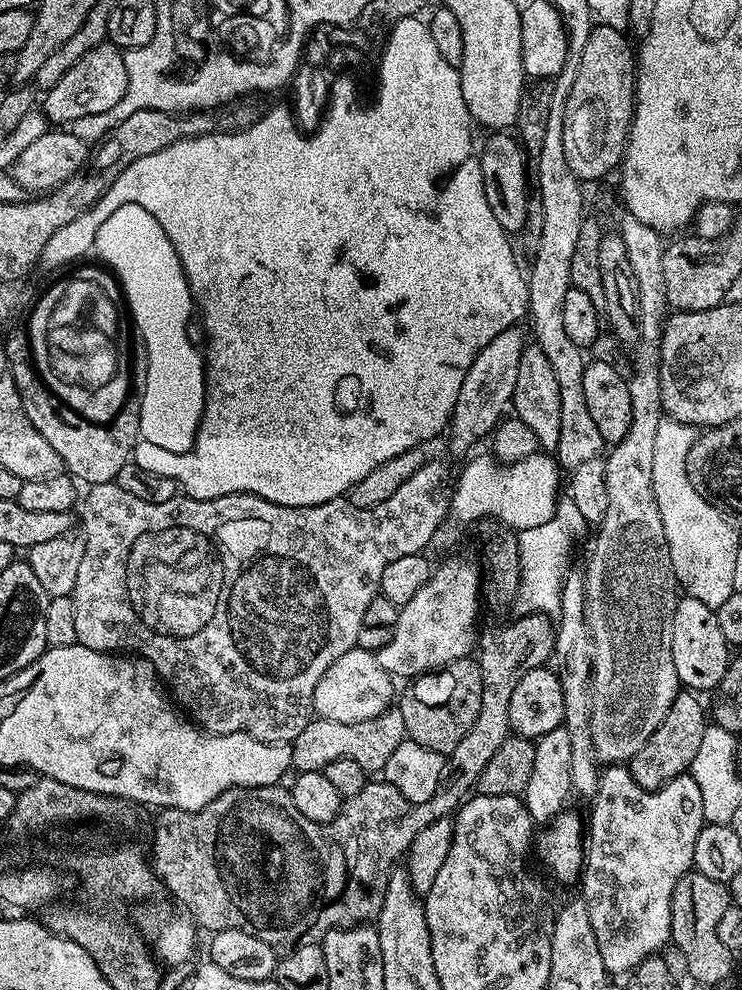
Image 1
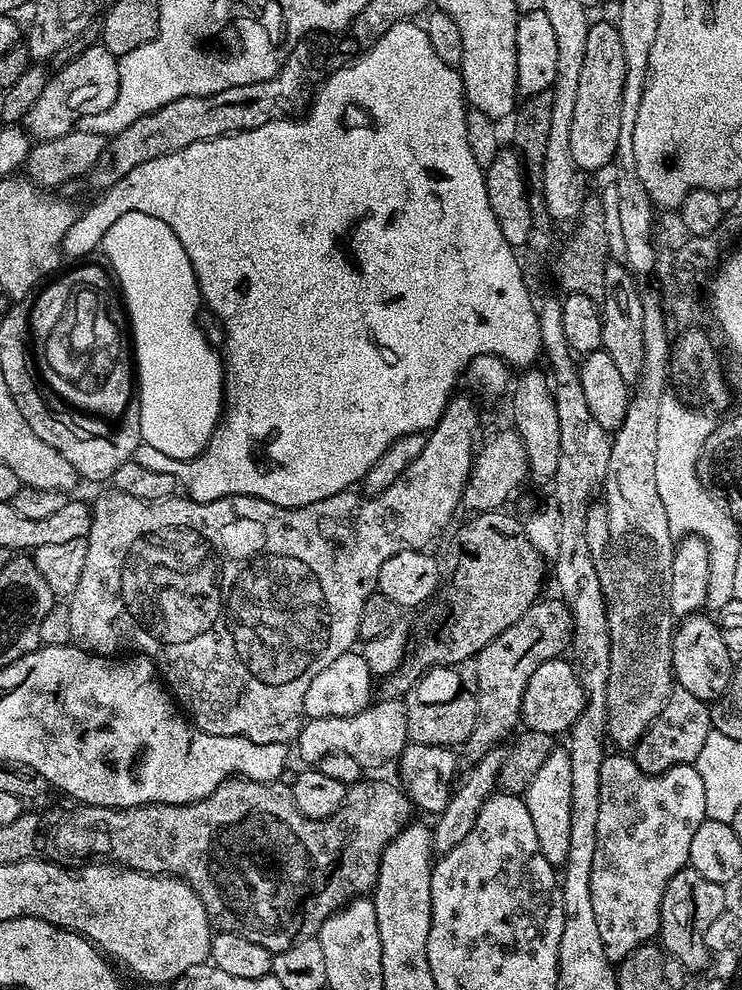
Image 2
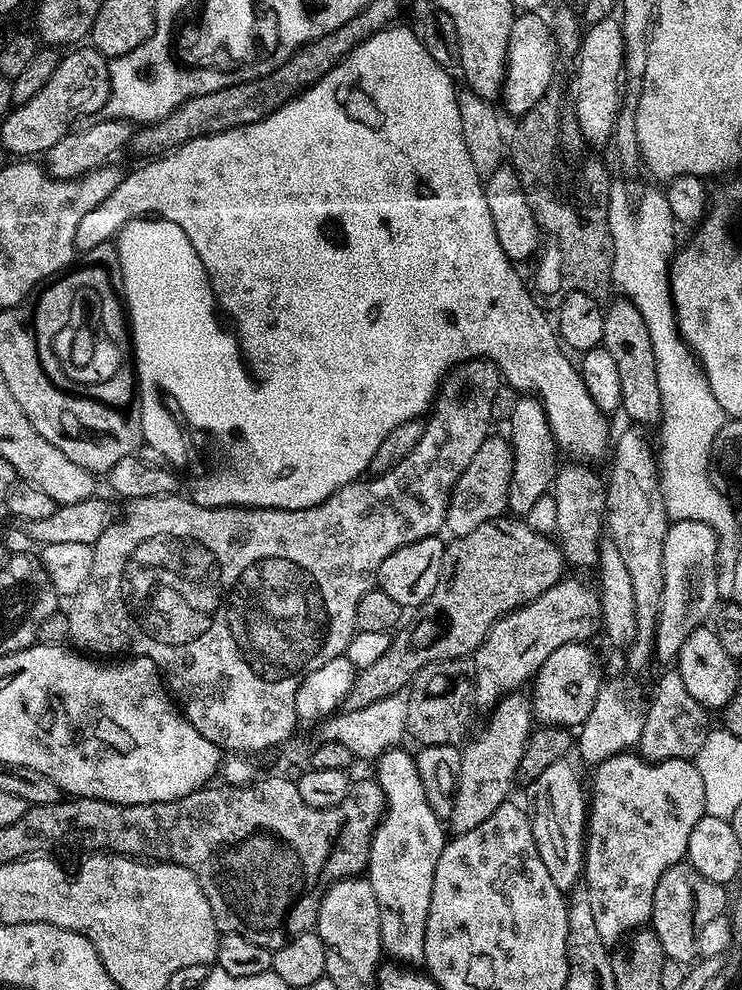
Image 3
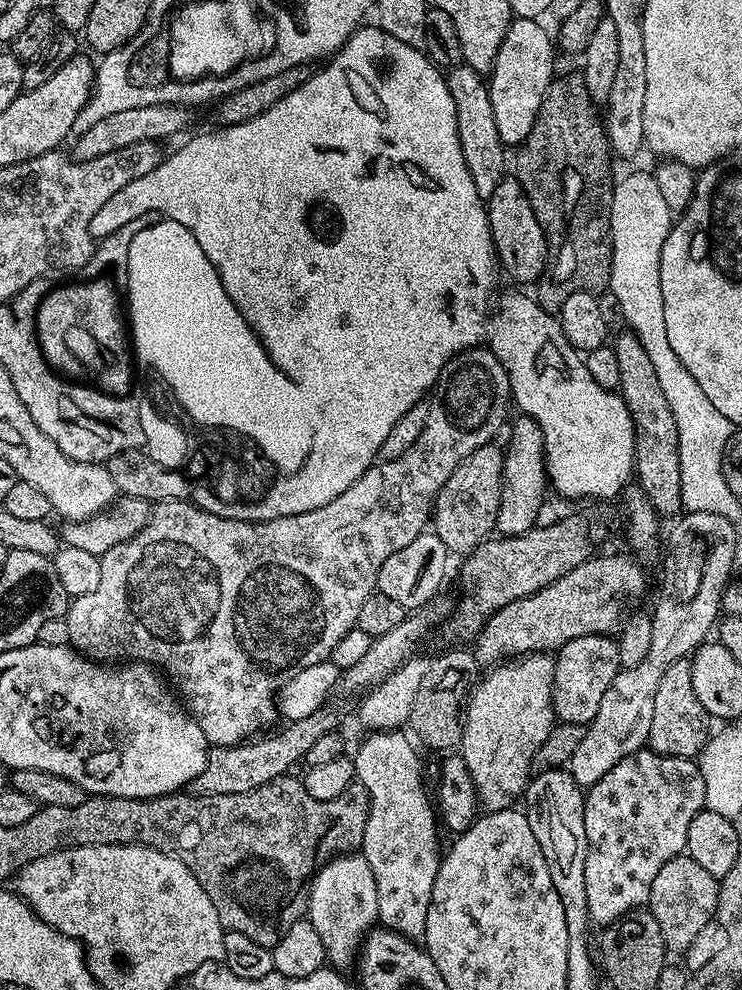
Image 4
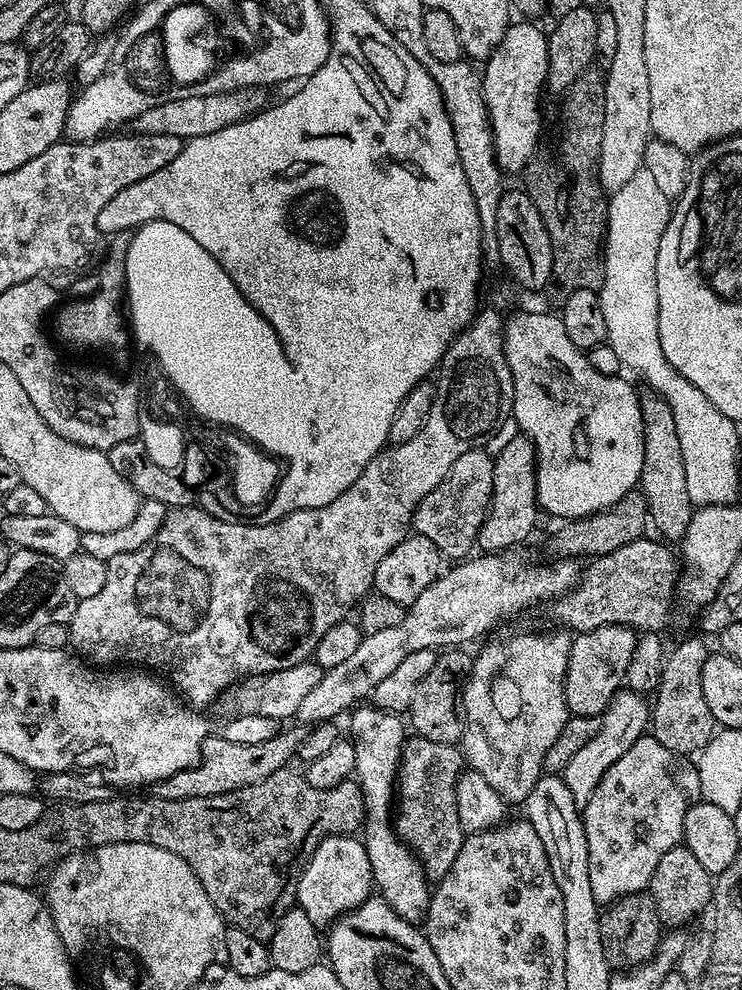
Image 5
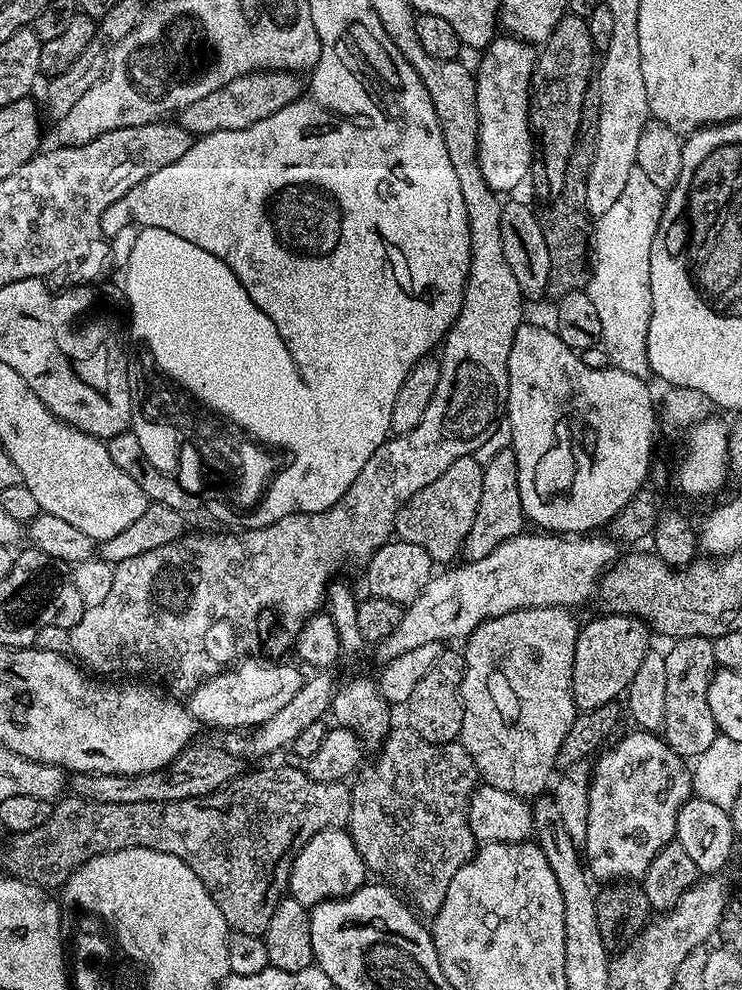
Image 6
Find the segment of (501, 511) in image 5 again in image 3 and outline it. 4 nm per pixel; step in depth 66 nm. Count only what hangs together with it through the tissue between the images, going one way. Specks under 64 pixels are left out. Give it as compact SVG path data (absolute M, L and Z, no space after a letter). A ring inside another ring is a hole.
M532 394L521 395L519 399L508 416L507 435L510 437L514 458L508 491L508 512L513 517L524 518L547 492L549 495L553 487L558 471L558 463L556 464L558 449L543 404Z

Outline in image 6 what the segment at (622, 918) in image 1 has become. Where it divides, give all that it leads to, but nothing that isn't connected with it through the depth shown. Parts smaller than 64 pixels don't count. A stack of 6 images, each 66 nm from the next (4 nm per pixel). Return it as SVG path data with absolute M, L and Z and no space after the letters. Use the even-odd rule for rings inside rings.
M632 730L629 736L614 744L595 761L592 770L590 810L586 826L587 847L592 848L592 853L589 856L587 853L586 868L591 879L596 882L599 880L604 880L600 882L632 882L643 877L657 854L667 844L675 841L676 823L680 821L680 808L694 795L692 773L685 757L670 750L663 735Z

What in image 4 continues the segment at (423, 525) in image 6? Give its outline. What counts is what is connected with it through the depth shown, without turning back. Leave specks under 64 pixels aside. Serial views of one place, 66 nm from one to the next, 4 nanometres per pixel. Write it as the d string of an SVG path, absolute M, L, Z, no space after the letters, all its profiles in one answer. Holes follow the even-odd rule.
M493 442L474 450L446 478L442 490L436 495L430 517L431 531L448 548L449 553L467 554L473 552L480 543L493 535L498 518L498 502L504 453L499 443Z

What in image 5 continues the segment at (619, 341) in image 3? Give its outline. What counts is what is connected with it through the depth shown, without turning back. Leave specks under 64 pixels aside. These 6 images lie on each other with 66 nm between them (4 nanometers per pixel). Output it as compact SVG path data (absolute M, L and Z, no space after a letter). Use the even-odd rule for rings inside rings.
M651 390L641 395L640 409L644 453L638 488L648 503L651 527L657 528L665 541L679 542L686 534L686 526L690 526L694 505L690 498L690 490L686 490L686 462L682 462L682 442L678 442L678 426L674 426L674 414L663 396L658 396Z

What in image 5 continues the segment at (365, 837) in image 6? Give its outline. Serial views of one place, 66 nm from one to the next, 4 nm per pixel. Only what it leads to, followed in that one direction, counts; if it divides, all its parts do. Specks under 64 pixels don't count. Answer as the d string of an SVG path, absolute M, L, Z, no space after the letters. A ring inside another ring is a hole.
M417 735L405 739L404 750L400 753L398 803L394 808L394 827L396 835L420 859L420 865L424 867L424 873L432 882L440 881L450 870L450 866L454 866L454 858L458 858L458 850L462 850L466 839L466 834L462 830L462 822L458 822L458 806L456 805L456 783L465 768L464 753L455 744L430 742Z

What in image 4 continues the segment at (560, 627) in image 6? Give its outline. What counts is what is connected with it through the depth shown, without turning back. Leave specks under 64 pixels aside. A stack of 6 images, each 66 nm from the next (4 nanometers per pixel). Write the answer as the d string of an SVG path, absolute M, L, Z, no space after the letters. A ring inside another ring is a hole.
M529 652L485 671L484 681L471 689L458 752L470 770L470 778L474 778L477 801L489 812L513 807L528 787L534 754L546 742L556 720L552 708L555 665L551 655Z

